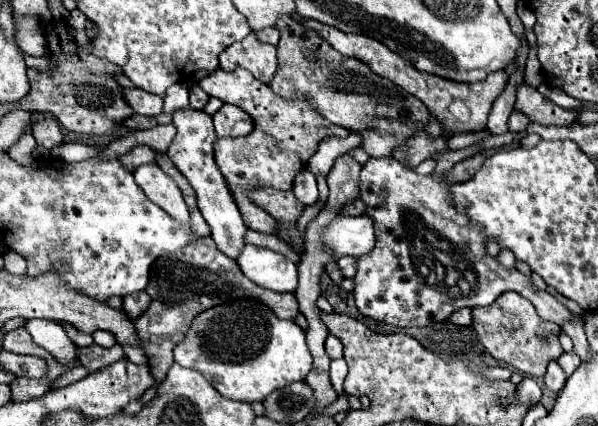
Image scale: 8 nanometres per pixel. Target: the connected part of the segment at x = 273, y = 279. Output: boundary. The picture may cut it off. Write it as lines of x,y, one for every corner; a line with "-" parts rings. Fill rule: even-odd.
247,244
237,264
241,272
261,288
273,292
295,292
297,288
297,266
273,250

